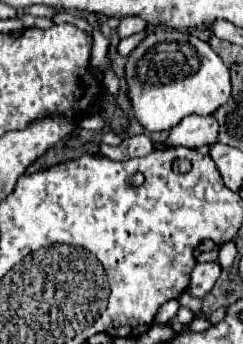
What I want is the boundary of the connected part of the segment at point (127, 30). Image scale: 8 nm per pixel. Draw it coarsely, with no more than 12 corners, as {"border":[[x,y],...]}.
{"border":[[122,17],[120,37],[130,37],[148,23],[142,17]]}

